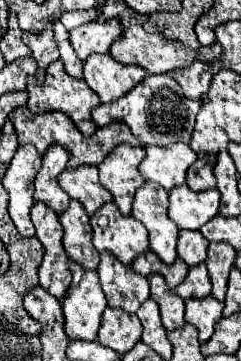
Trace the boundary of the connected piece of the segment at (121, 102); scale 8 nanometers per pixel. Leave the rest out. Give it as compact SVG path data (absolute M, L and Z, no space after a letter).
M162 73L162 75L148 75L142 83L138 83L122 99L118 99L118 101L114 101L110 105L98 105L92 111L92 119L94 119L94 123L98 127L108 125L110 121L124 121L132 129L132 135L138 137L144 145L168 145L168 143L178 143L178 141L190 143L190 137L192 137L192 131L194 131L194 123L196 123L198 111L200 111L200 103L194 101L194 99L188 99L182 93L182 87L178 85L178 81L172 79L168 73Z

